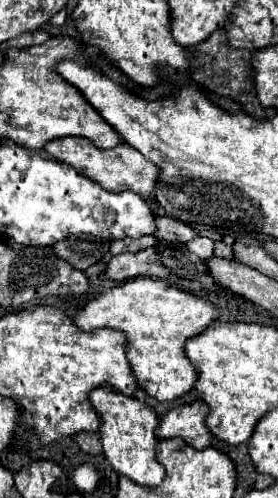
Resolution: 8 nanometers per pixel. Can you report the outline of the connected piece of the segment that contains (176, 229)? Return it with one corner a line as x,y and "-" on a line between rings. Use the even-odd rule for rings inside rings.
156,216
156,234
158,240
178,240
178,242
188,242
196,238
190,226
182,224
180,220
174,220
170,216

